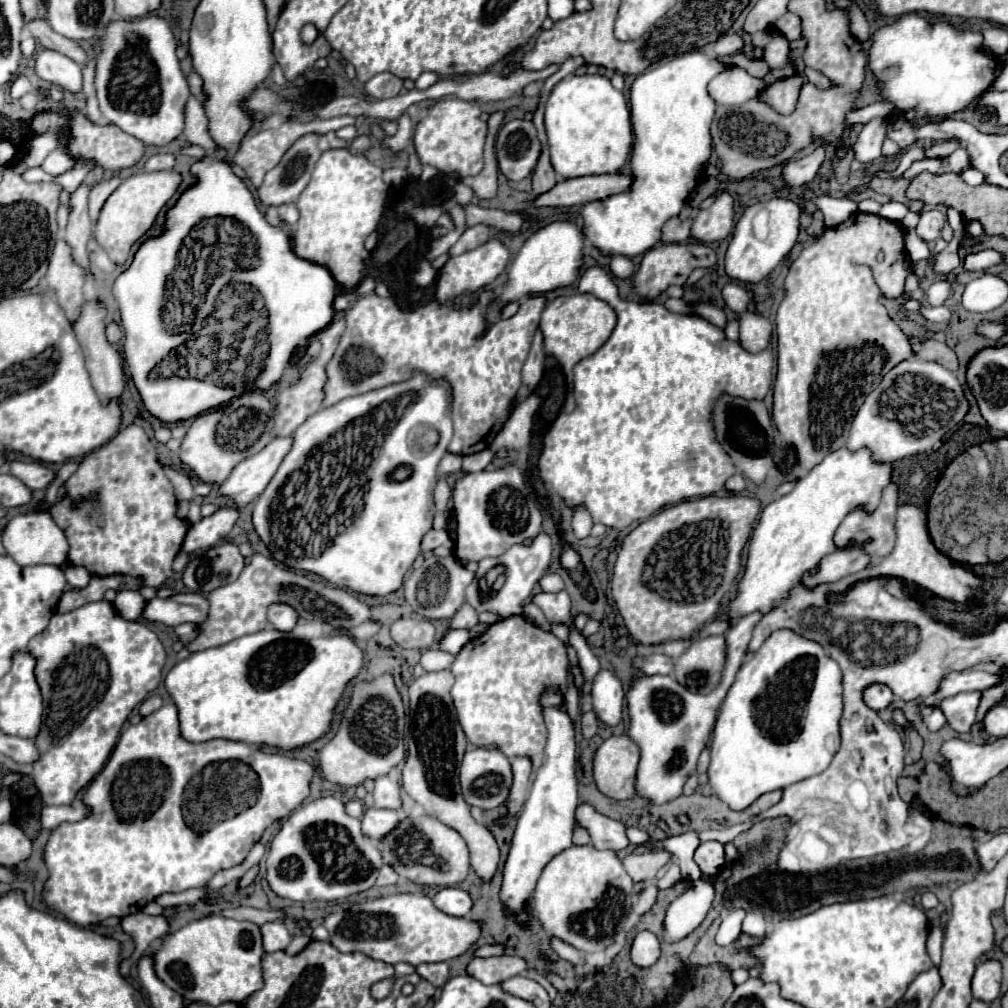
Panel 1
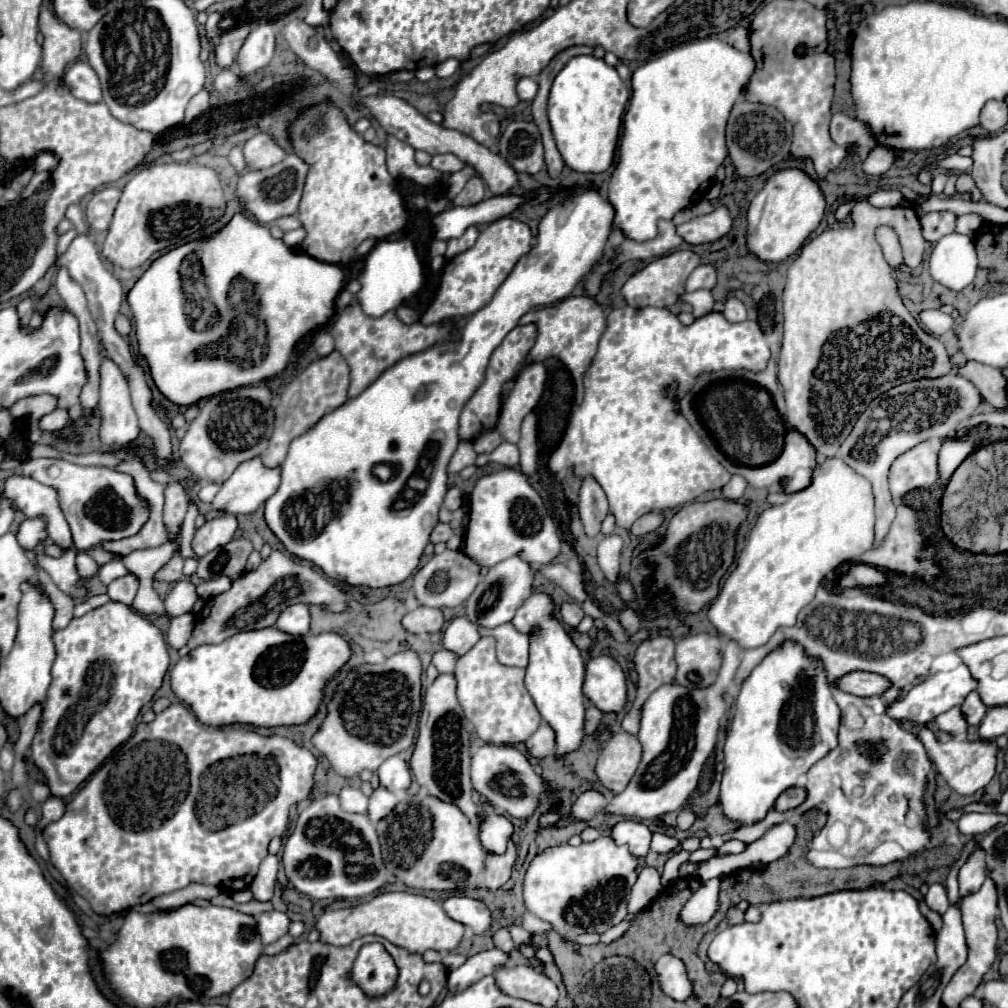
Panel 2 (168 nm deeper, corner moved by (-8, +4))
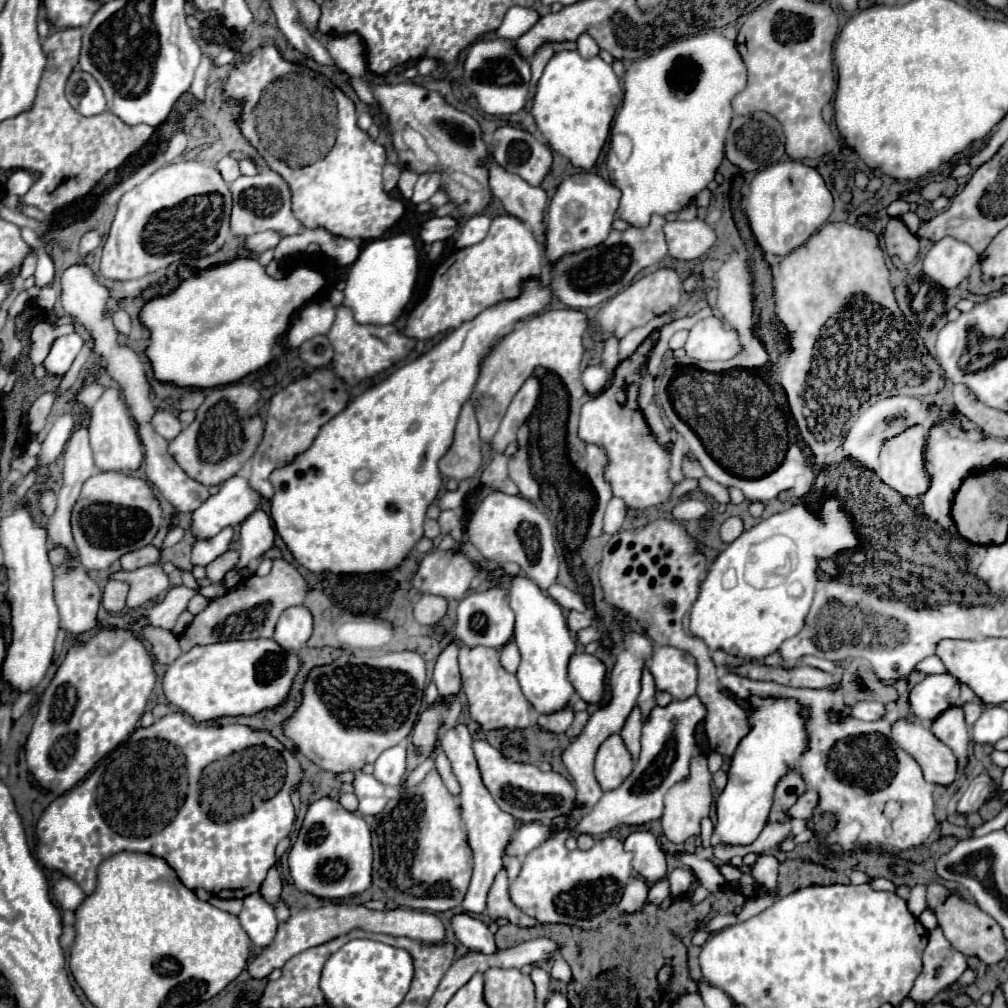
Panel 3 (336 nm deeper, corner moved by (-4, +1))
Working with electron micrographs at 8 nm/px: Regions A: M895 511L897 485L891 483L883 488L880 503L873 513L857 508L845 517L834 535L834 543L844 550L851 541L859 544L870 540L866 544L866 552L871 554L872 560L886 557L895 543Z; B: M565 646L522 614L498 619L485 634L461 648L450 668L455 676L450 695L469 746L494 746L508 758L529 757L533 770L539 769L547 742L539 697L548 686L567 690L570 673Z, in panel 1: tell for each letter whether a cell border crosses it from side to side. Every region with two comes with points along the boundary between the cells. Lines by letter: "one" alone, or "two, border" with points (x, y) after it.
A: one
B: one

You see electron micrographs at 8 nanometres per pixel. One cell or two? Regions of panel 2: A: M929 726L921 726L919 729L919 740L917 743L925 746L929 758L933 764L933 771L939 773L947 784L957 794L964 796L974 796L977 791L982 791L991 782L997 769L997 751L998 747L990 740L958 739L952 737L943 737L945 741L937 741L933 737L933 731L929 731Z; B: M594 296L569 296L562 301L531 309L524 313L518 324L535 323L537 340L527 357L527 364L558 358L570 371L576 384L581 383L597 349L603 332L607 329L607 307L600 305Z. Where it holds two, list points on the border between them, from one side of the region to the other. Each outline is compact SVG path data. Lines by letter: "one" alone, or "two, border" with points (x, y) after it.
A: one
B: one

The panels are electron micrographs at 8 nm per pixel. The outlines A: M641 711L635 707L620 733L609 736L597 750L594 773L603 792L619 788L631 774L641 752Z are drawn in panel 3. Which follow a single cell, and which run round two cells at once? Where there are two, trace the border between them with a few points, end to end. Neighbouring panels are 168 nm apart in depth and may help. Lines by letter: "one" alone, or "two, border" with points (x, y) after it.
A: two, border (620, 733), (620, 738), (634, 761)

